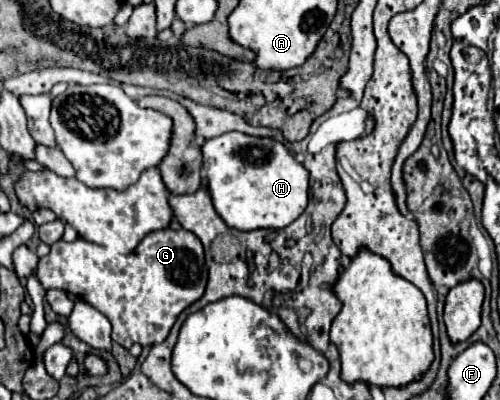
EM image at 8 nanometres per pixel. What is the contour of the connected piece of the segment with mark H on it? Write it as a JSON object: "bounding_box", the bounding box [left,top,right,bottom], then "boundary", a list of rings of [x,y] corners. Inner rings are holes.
{"bounding_box":[202,132,308,230],"boundary":[[[226,132],[224,136],[206,140],[202,146],[204,168],[212,202],[222,220],[236,230],[274,228],[280,230],[292,224],[308,206],[308,170],[296,160],[296,156],[276,138],[258,138],[242,132]]]}

